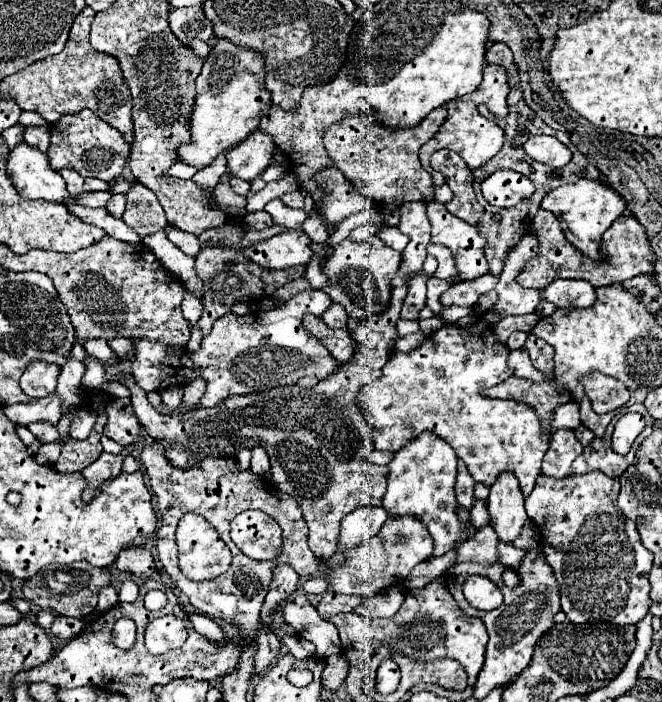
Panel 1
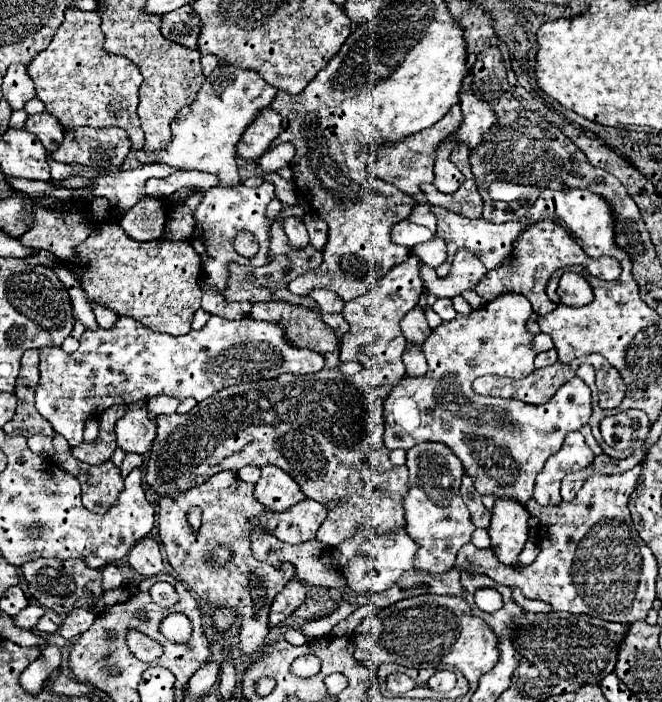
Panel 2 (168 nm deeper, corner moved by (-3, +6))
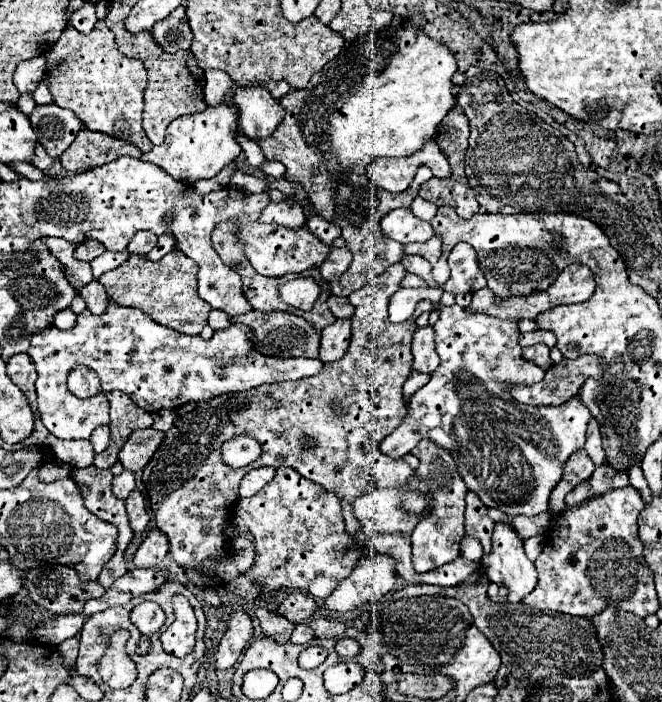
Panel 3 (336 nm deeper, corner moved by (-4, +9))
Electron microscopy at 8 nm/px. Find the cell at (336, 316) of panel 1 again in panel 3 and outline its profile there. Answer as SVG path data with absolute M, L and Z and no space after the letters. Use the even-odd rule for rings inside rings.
M336 320L334 324L330 324L322 330L318 358L322 362L340 360L346 354L348 344L350 344L350 320Z

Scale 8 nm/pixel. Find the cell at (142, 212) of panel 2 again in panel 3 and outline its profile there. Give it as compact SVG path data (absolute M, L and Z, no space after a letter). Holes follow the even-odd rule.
M136 232L136 236L132 238L132 242L128 244L128 252L130 254L148 254L158 242L158 236L154 232Z

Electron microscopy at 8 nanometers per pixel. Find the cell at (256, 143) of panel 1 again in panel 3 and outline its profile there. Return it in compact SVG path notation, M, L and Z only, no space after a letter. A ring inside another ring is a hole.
M238 86L232 100L238 106L240 130L250 140L268 138L284 118L282 106L264 86Z

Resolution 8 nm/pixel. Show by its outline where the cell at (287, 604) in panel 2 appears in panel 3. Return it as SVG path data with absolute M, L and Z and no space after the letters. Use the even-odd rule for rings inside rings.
M292 590L278 606L278 614L288 618L290 622L294 624L300 624L300 622L306 622L312 614L316 614L318 610L318 604L312 596L308 596L306 592L300 592L300 590Z

